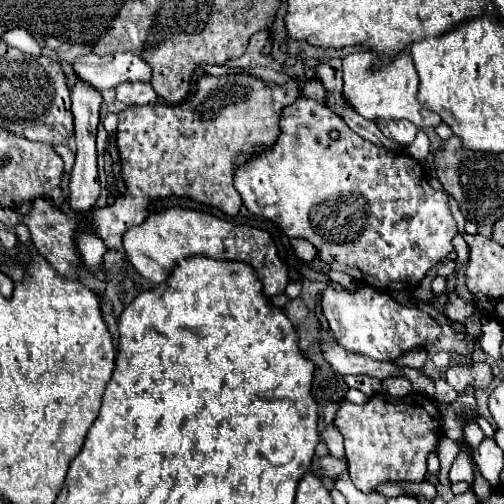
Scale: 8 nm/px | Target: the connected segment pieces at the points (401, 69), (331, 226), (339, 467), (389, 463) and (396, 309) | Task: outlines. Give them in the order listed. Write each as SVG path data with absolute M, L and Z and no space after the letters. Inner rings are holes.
M350 52L348 56L342 58L342 70L344 70L342 96L360 116L364 116L366 120L372 120L372 122L406 118L418 128L428 128L428 126L436 128L438 124L442 124L442 120L440 120L440 116L436 116L436 112L424 108L416 100L418 76L416 76L416 68L414 68L408 52L402 52L400 56L396 56L396 60L392 64L388 64L388 68L370 70L370 62L372 62L370 52Z
M298 98L292 106L288 106L288 112L284 112L284 120L280 120L280 136L278 136L276 144L272 148L260 152L260 154L256 154L256 158L248 160L248 164L240 166L236 170L236 176L234 176L234 186L240 192L242 202L250 212L276 222L280 226L280 230L288 238L304 238L310 244L314 244L320 260L326 262L332 270L346 272L356 280L364 280L364 282L368 282L372 286L378 286L380 290L416 288L432 266L436 266L442 258L446 258L450 252L454 252L452 240L458 234L458 228L456 228L456 220L452 218L452 212L450 212L450 204L448 204L450 196L444 190L434 190L428 184L420 162L414 160L412 156L408 156L408 160L406 160L406 156L402 156L402 154L396 154L396 152L392 152L392 150L388 150L384 146L376 146L376 144L360 138L356 132L352 132L348 128L348 124L338 114L334 114L324 104L320 104L318 100L312 100L312 98ZM330 130L338 130L340 138L332 140Z
M334 456L316 458L314 462L316 462L316 466L320 468L322 476L328 476L328 478L338 476L338 474L340 474L340 472L344 472L344 468L346 468L346 460L338 460L338 458L334 458Z
M384 392L372 396L366 404L352 404L348 400L342 400L342 406L336 412L334 418L336 428L344 436L346 446L346 460L348 460L348 472L352 476L352 482L362 492L372 492L376 484L382 482L422 482L426 476L426 458L428 454L438 454L438 442L440 442L440 412L438 404L433 398L428 398L417 392L408 394L408 397L394 398Z
M364 286L354 294L326 288L320 306L336 342L352 352L360 352L362 356L372 356L372 360L394 362L398 356L414 348L436 342L440 334L440 326L426 312L414 306L400 306L386 292L370 286Z

